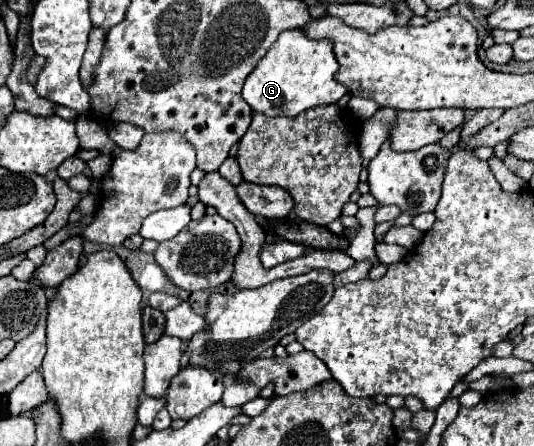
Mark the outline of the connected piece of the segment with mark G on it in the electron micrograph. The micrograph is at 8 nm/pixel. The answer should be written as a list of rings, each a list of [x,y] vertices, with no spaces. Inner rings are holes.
[[[298,28],[286,30],[278,36],[266,56],[248,74],[242,88],[242,96],[254,112],[292,118],[308,108],[336,104],[348,92],[346,86],[334,80],[336,70],[338,62],[328,40],[310,40]]]

